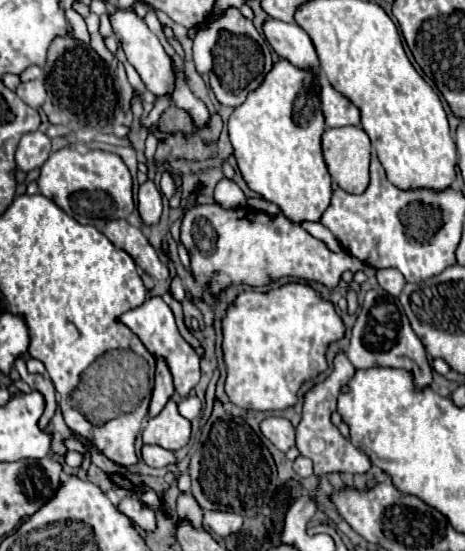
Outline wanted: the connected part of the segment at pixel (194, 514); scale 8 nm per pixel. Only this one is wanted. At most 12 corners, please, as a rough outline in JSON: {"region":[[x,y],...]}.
{"region":[[190,493],[178,497],[176,515],[188,519],[194,527],[202,527],[204,511],[190,497]]}

